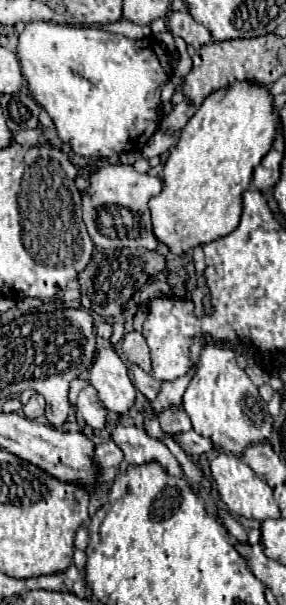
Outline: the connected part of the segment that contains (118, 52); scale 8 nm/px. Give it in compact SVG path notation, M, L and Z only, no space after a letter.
M29 22L25 26L25 30L19 34L17 56L19 56L19 62L23 66L23 76L27 78L27 84L29 84L29 90L31 90L33 98L47 110L47 114L51 116L51 120L53 120L53 124L57 128L57 136L63 142L71 144L75 154L85 156L85 158L113 158L113 156L119 156L119 154L131 152L131 150L139 152L147 144L147 140L155 134L155 130L159 128L159 120L161 120L159 88L163 84L167 84L167 80L171 78L173 70L171 70L171 60L169 60L167 50L163 52L153 38L151 38L151 44L145 44L143 40L131 40L131 38L121 36L121 34L105 32L99 26L67 26L67 24L55 24L55 22Z

